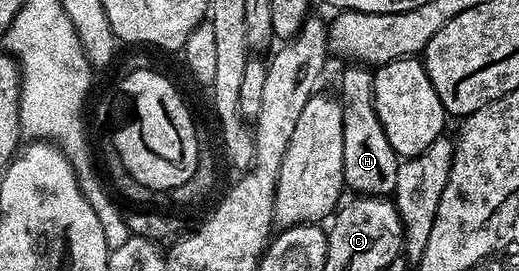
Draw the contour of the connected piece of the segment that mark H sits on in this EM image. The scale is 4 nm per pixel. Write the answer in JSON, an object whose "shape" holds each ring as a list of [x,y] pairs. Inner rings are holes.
{"shape":[[[358,63],[346,66],[347,70],[339,77],[337,96],[343,114],[341,115],[341,140],[343,147],[343,184],[352,194],[365,197],[387,197],[394,194],[397,183],[400,157],[395,154],[389,143],[389,135],[385,135],[385,127],[381,127],[381,119],[377,115],[375,96],[373,95],[374,72]]]}

